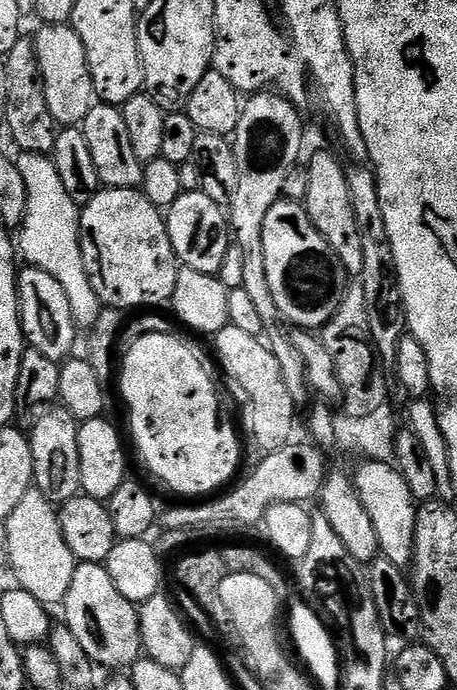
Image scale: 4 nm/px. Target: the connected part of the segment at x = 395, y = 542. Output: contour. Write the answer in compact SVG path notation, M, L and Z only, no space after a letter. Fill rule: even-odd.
M365 459L364 465L354 472L354 483L358 490L358 498L370 514L370 522L374 524L374 534L378 536L379 555L394 563L401 569L407 569L412 563L412 542L416 525L418 502L412 497L410 486L400 469L393 464Z

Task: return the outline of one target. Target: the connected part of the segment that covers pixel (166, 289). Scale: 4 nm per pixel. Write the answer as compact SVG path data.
M101 187L94 198L90 198L90 202L83 205L80 210L80 245L82 246L82 258L86 266L86 274L90 274L90 282L94 286L94 290L98 294L101 305L108 306L113 304L116 308L140 308L136 310L148 310L152 304L160 304L171 301L174 294L174 286L176 285L176 273L178 271L178 261L174 250L170 246L170 234L168 233L167 219L162 215L161 209L155 208L151 202L144 197L143 191L135 188L105 188Z

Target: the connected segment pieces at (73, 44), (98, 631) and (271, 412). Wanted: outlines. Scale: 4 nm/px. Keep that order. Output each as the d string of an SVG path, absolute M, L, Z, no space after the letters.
M71 23L46 24L39 30L41 32L34 36L34 43L38 66L42 70L48 112L54 114L57 125L83 125L86 114L90 114L97 99L94 82L90 78L90 66L86 62L86 46L82 46L82 38L78 38Z
M77 563L74 582L70 582L62 611L63 623L74 630L74 638L82 642L82 650L86 650L93 664L101 669L124 670L141 659L140 614L137 605L118 594L118 586L114 586L114 578L110 578L104 564Z
M229 324L221 332L215 333L216 356L228 375L228 380L240 391L240 404L244 409L240 416L244 419L244 428L252 435L252 440L267 454L278 450L293 439L292 427L296 424L298 406L282 382L282 370L278 370L278 358L268 348L261 337L246 334L238 326Z

